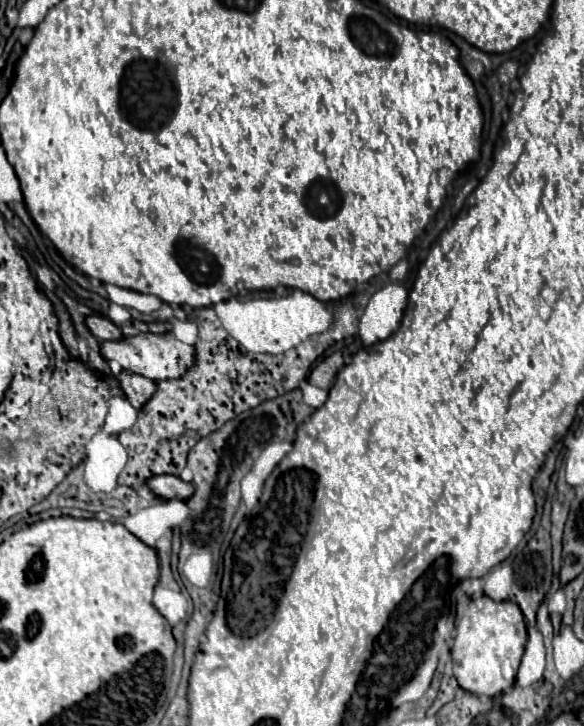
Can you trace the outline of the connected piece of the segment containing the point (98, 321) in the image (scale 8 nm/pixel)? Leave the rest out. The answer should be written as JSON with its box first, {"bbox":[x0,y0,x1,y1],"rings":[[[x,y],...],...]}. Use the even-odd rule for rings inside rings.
{"bbox":[84,315,122,341],"rings":[[[88,315],[88,317],[84,319],[84,323],[86,323],[88,331],[90,331],[96,339],[100,339],[100,341],[116,341],[116,339],[122,337],[120,329],[118,329],[110,319],[106,319],[106,317]]]}

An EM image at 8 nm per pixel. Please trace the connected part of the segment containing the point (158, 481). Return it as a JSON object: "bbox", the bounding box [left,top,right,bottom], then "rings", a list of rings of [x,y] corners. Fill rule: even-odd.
{"bbox":[146,475,194,499],"rings":[[[154,475],[146,481],[146,485],[162,499],[188,499],[194,493],[194,485],[176,475]]]}

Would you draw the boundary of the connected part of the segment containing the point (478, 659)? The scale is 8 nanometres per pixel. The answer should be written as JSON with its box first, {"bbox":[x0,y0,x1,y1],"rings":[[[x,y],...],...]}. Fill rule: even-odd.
{"bbox":[452,593,526,697],"rings":[[[460,593],[456,615],[456,641],[452,647],[454,677],[458,679],[458,685],[478,697],[494,697],[496,693],[510,689],[516,681],[526,639],[526,621],[516,603],[496,603],[486,595],[480,599],[470,599]]]}

